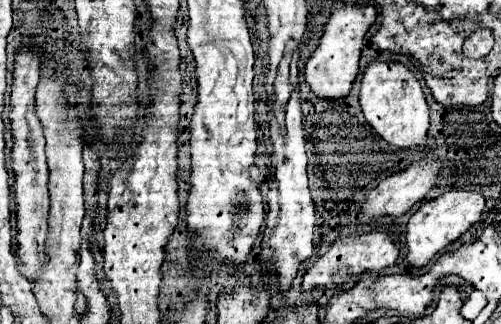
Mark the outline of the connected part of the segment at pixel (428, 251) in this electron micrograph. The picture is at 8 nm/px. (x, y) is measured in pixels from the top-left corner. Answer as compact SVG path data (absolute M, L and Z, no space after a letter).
M450 190L442 196L424 202L418 212L414 212L406 226L406 244L408 244L408 262L414 268L424 268L438 252L448 244L456 242L472 224L476 224L484 210L484 196L478 192Z

